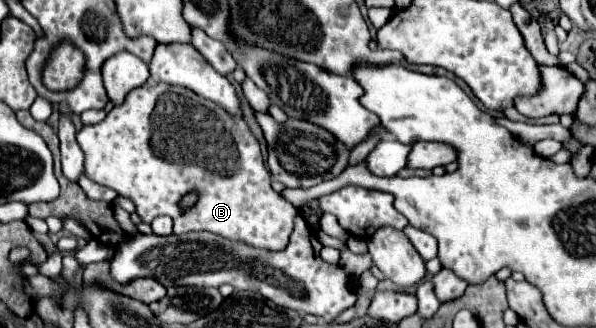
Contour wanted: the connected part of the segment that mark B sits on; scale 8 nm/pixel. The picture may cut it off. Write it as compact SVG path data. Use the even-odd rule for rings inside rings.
M155 83L151 87L143 85L139 89L133 89L125 103L121 107L113 107L107 117L97 123L97 125L85 125L79 133L77 133L77 141L81 145L81 149L85 151L85 175L99 183L99 185L105 185L105 187L111 187L113 191L117 191L121 197L127 197L135 203L135 209L137 209L137 215L141 217L143 223L151 223L155 217L159 215L169 215L173 219L173 233L175 235L181 235L181 233L189 233L189 231L209 231L209 233L215 233L215 235L221 235L229 241L241 241L241 243L247 243L247 245L253 245L257 249L269 249L269 251L281 251L287 247L289 243L289 235L293 233L293 221L295 217L299 215L297 213L297 207L291 205L285 197L281 197L279 193L273 191L271 187L271 173L269 169L263 165L263 159L261 159L261 149L259 149L259 143L257 139L253 137L253 133L249 131L247 123L241 119L241 117L231 117L223 107L219 107L217 103L213 101L207 101L199 95L195 95L193 91L185 89L185 87L173 87L173 85L167 85L167 83ZM191 191L197 191L197 209L179 209L179 203L181 199L191 193Z

